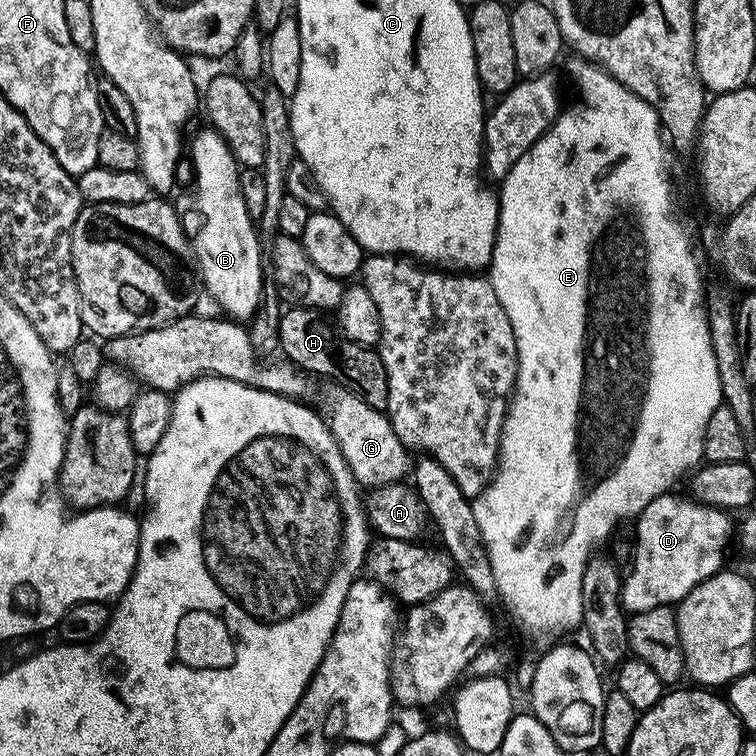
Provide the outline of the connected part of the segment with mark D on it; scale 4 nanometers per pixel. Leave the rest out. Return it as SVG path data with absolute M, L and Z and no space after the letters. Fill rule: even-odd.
M665 494L654 498L646 510L635 517L636 524L636 553L632 556L632 573L623 577L624 589L620 595L620 601L624 603L625 613L631 614L642 610L654 610L654 606L675 605L694 586L706 582L714 573L725 567L724 555L728 552L728 543L734 540L734 524L727 511L723 508L716 508L714 505L702 503L687 495L676 496L677 494Z

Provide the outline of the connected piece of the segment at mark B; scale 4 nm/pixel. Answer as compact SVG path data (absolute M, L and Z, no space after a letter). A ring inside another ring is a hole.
M204 126L193 138L192 172L196 175L196 208L200 211L201 224L190 239L200 263L202 288L216 299L225 317L248 322L255 315L263 294L266 264L260 261L261 237L257 225L246 210L246 202L242 202L240 170L234 154L215 128Z

